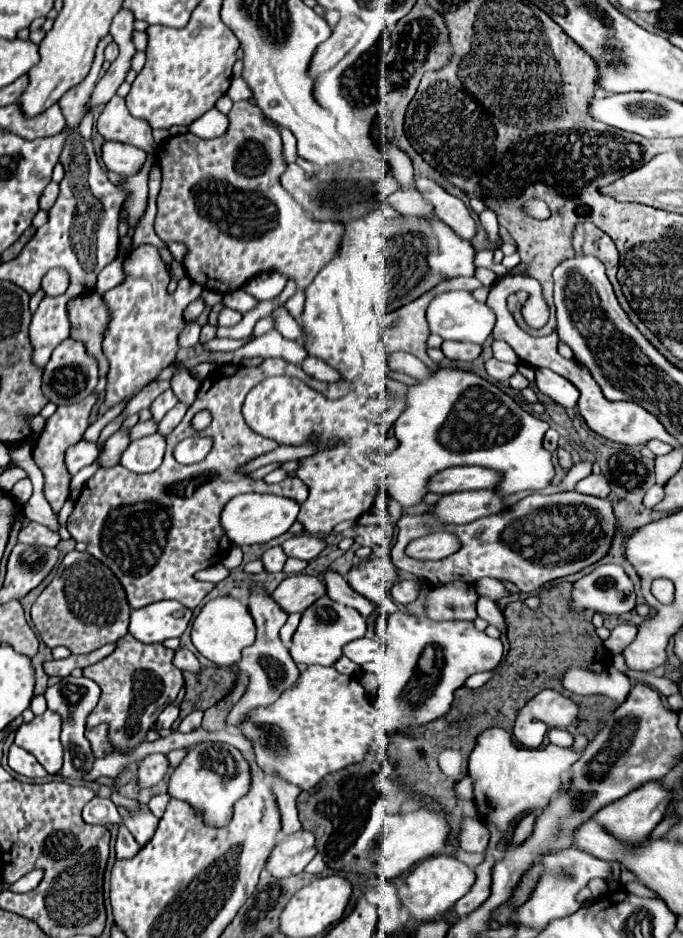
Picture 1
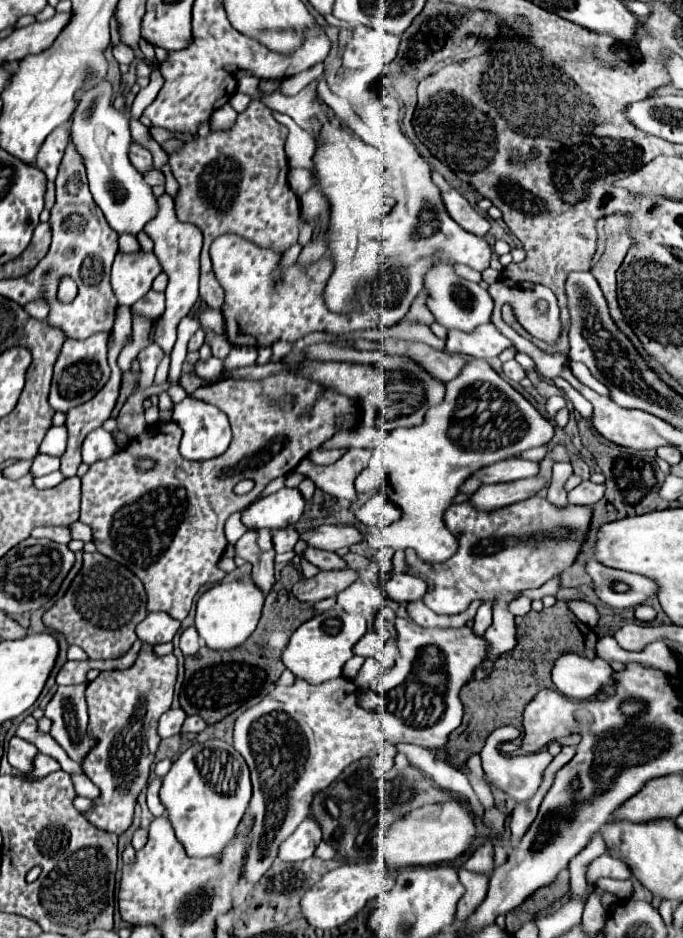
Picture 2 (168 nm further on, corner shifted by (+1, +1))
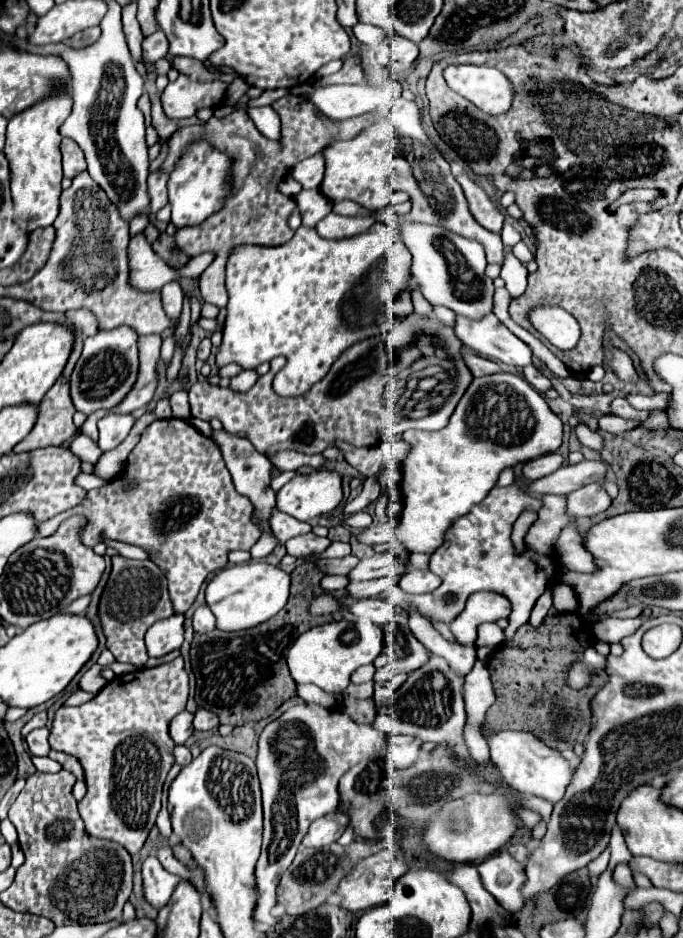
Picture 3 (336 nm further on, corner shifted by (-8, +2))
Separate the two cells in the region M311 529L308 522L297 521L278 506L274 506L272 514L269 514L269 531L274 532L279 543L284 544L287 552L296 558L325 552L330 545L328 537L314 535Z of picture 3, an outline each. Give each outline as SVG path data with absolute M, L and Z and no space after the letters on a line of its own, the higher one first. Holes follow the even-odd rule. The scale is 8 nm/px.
M274 506L272 514L269 514L269 531L274 532L280 544L284 544L288 538L305 535L311 529L308 522L297 521L289 513L283 513L278 506Z
M309 531L309 533L305 533L305 535L288 538L287 541L284 542L284 545L290 555L303 559L308 555L325 552L330 542L328 537L320 537L314 535L312 531Z

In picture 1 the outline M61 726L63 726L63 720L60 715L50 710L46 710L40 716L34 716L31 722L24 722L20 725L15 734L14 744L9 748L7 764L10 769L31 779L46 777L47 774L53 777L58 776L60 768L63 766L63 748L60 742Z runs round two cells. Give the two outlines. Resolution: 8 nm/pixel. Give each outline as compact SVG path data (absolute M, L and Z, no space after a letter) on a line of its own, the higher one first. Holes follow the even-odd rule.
M46 710L40 716L34 716L31 722L24 722L20 725L15 734L14 744L32 753L36 760L42 764L47 774L53 777L58 776L60 768L63 766L63 748L60 742L61 726L63 726L63 720L61 720L60 715Z
M16 744L9 749L7 764L11 770L31 779L46 777L47 771L32 753Z

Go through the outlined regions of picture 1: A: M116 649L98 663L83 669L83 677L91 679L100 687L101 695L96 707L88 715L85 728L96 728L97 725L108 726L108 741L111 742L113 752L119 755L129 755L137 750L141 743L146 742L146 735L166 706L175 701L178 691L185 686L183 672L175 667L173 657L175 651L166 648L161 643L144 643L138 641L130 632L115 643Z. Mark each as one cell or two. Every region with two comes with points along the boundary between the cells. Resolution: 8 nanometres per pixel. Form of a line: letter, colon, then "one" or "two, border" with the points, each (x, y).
A: one

